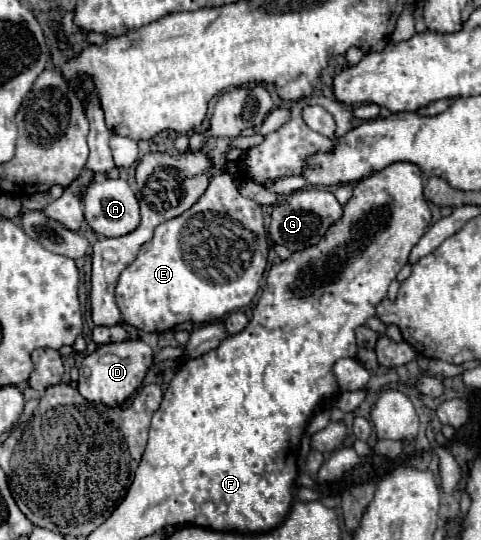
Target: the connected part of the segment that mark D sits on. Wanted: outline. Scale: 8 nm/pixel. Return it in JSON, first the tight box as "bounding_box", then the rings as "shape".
{"bounding_box":[78,339,152,407],"shape":[[[128,339],[122,343],[100,345],[94,353],[86,355],[78,367],[78,391],[84,399],[92,403],[102,403],[106,407],[120,407],[144,381],[152,367],[152,349],[140,339]]]}

